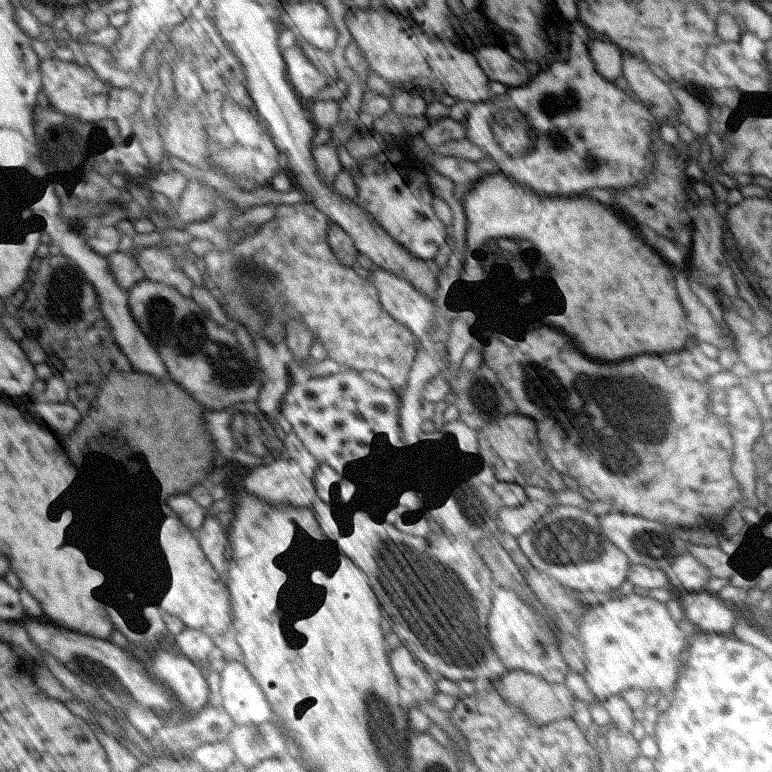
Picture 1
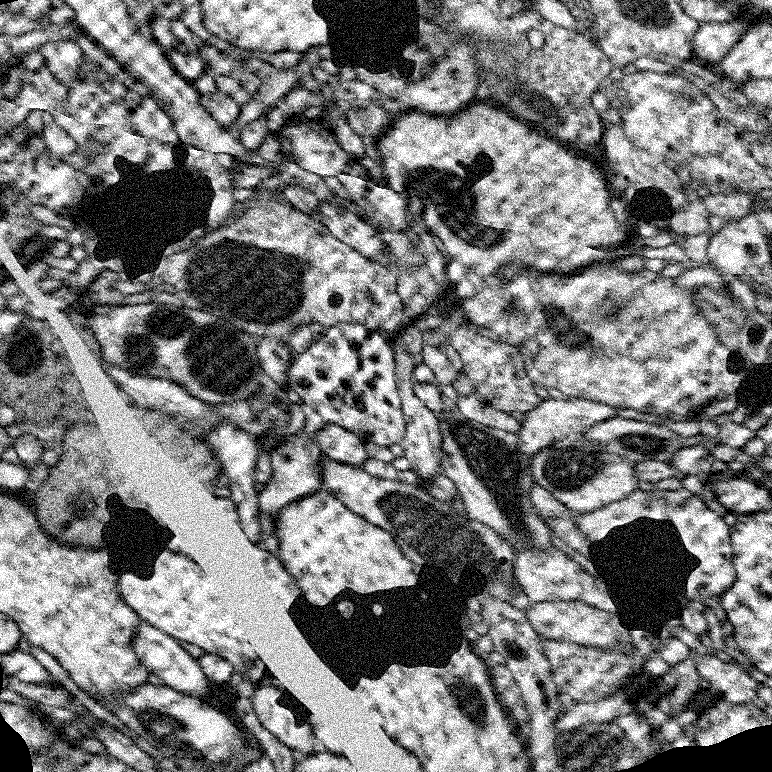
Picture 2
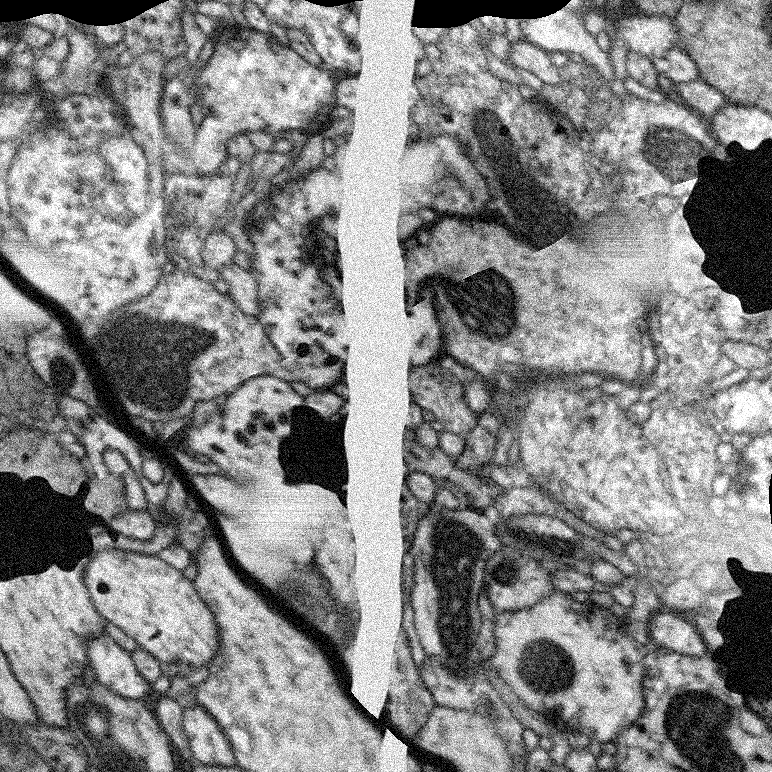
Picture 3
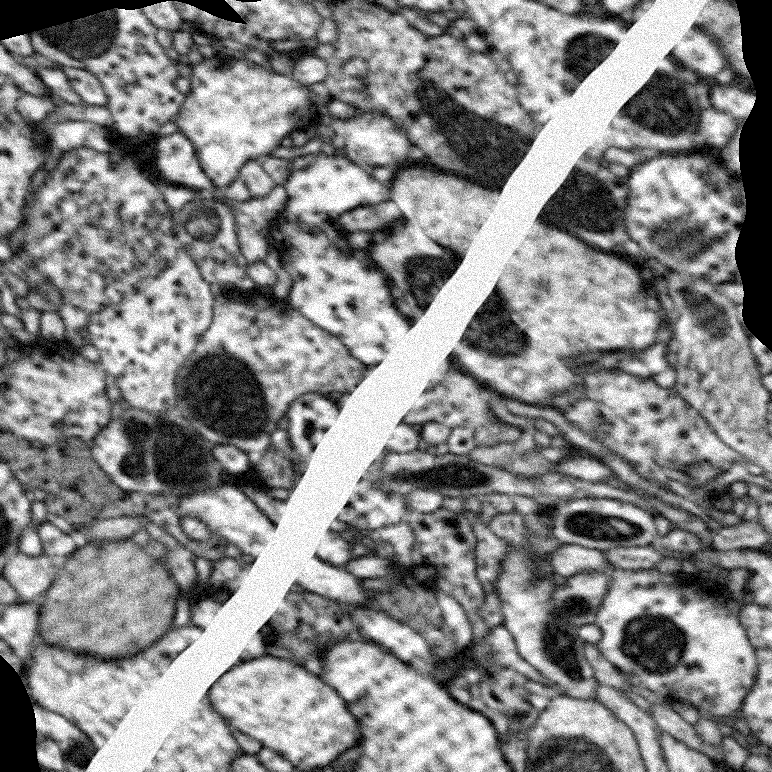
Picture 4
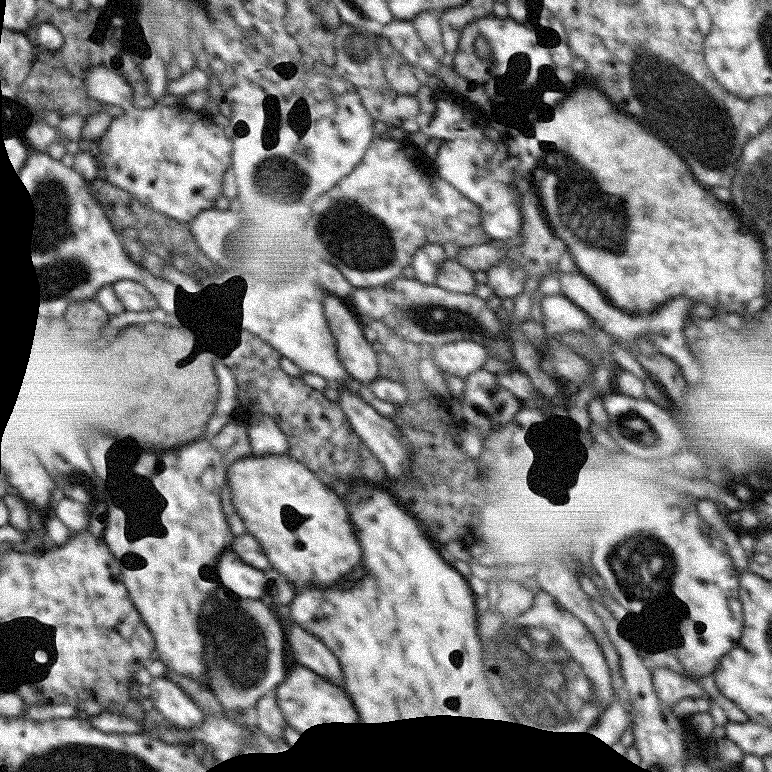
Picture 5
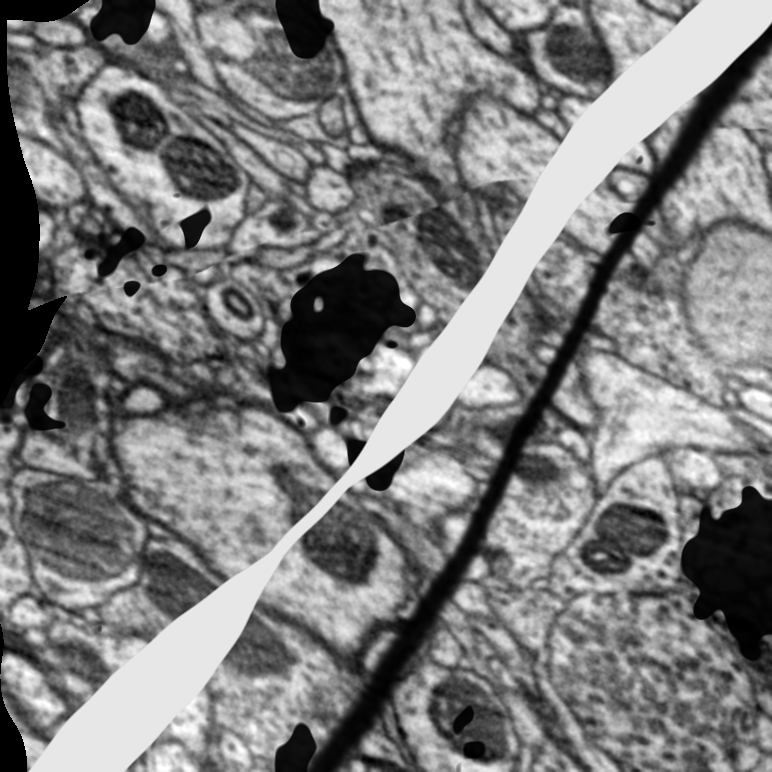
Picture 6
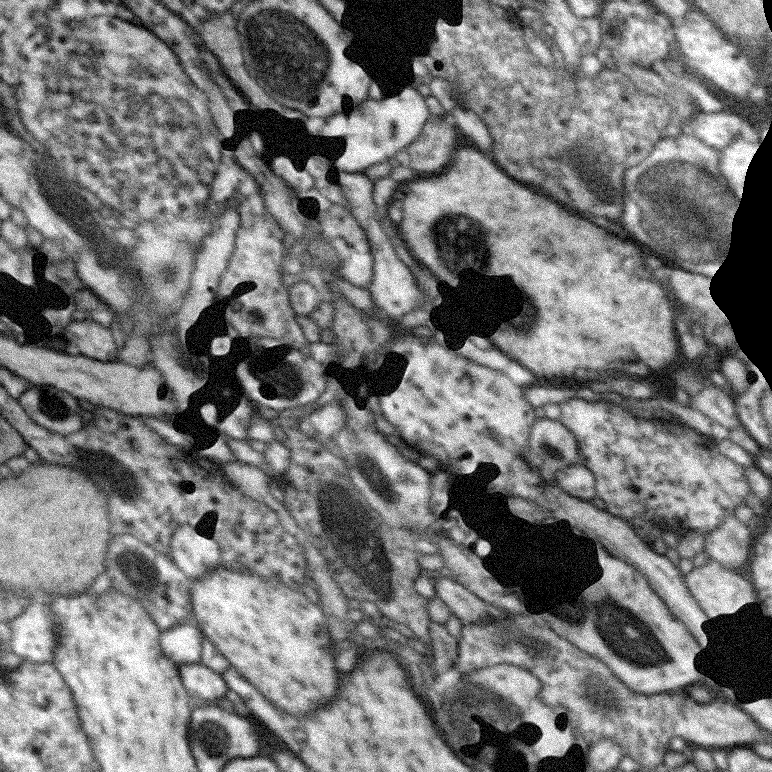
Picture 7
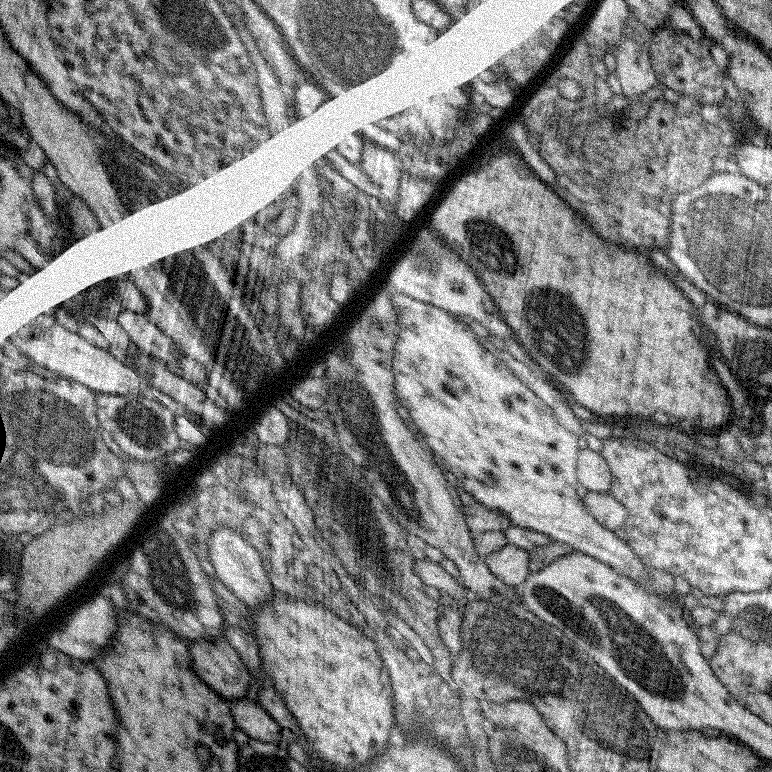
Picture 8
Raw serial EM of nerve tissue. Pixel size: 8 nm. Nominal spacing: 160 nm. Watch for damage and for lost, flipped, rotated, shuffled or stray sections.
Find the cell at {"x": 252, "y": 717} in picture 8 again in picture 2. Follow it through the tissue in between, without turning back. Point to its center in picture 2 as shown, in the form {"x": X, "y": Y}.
{"x": 164, "y": 656}

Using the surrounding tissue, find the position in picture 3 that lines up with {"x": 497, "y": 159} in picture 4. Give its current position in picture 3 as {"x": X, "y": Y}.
{"x": 545, "y": 225}

